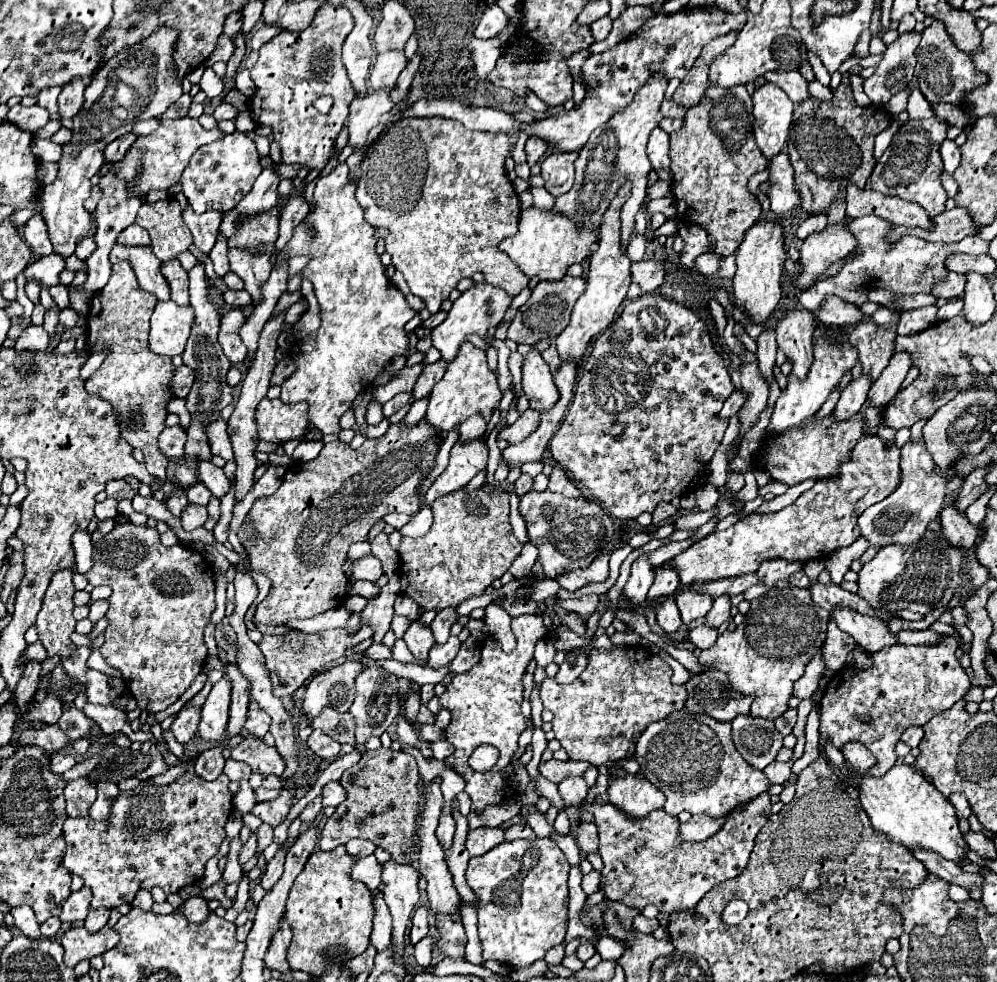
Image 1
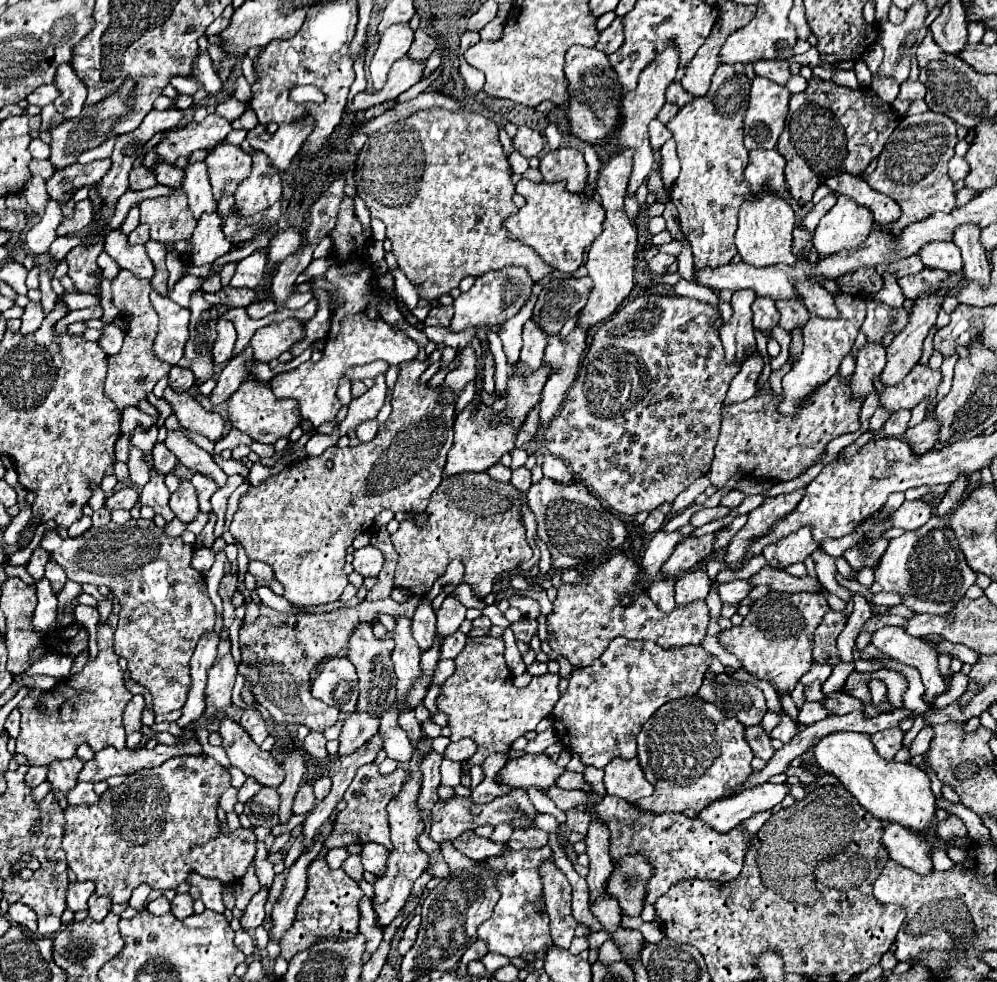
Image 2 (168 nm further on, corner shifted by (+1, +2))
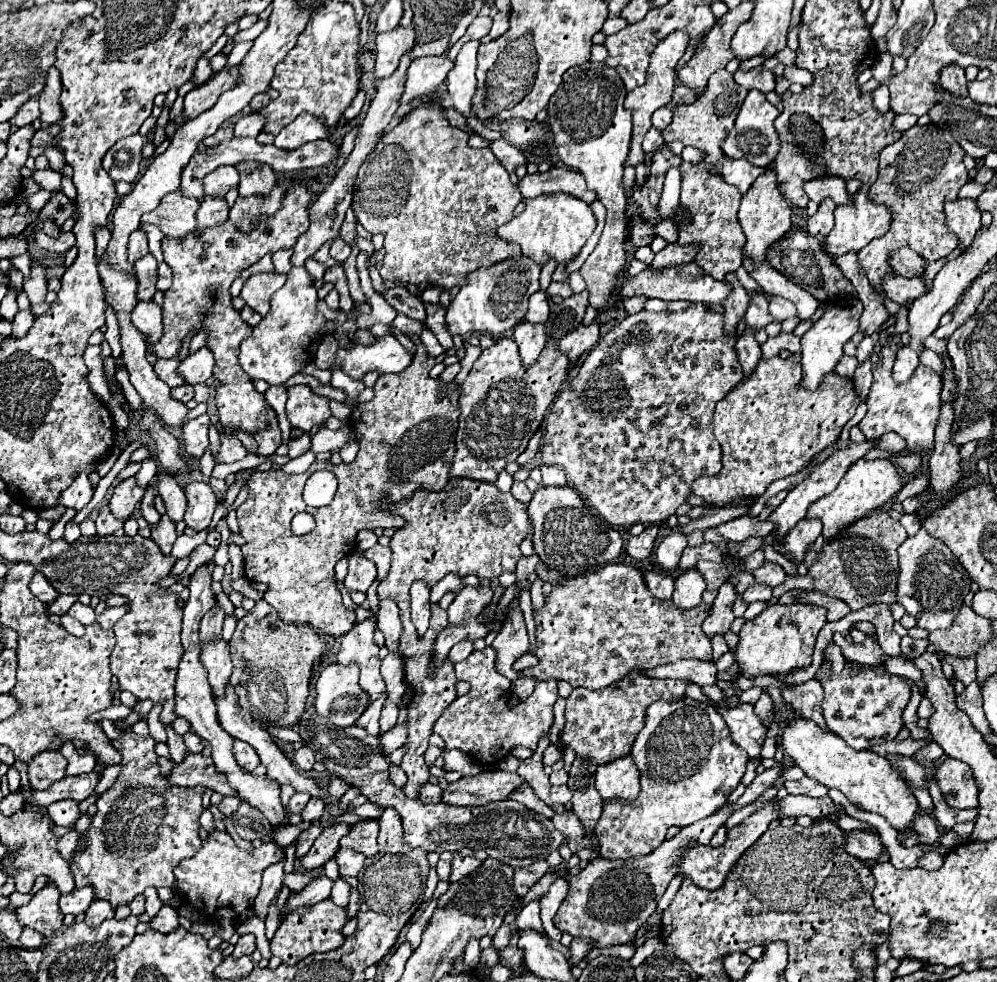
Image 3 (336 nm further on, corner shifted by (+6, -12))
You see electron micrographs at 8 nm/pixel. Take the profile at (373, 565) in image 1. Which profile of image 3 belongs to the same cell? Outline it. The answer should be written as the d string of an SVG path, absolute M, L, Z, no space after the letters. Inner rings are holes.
M353 550L347 556L347 560L349 560L349 572L347 572L347 578L345 578L345 588L349 592L353 592L353 590L367 592L367 588L373 584L375 576L377 576L373 562L367 560L361 550Z

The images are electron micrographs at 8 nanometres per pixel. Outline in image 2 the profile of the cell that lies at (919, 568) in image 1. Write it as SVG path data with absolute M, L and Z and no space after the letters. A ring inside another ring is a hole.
M932 514L924 526L890 540L890 546L874 574L884 592L900 594L906 606L918 614L948 612L976 582L976 572L966 564L960 544L954 532L950 532L946 518L936 514Z

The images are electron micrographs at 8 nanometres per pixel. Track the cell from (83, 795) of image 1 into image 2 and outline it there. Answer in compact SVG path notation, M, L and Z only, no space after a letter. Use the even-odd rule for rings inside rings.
M72 756L70 760L50 762L46 778L48 778L48 782L52 782L54 788L58 788L66 794L70 788L74 788L76 776L80 770L82 770L82 760L78 756Z

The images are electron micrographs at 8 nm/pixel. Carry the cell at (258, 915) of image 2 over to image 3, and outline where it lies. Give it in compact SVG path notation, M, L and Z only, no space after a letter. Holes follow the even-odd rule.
M245 934L239 938L239 942L235 944L235 950L233 950L233 956L239 958L239 956L245 956L245 954L251 954L255 950L255 936L253 934Z

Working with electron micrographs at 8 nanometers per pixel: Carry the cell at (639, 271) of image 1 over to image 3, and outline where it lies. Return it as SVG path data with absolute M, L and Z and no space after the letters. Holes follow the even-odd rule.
M667 244L661 252L655 254L651 268L653 270L665 270L669 266L681 266L681 264L689 264L693 260L693 256L697 254L697 246L689 244L689 246L679 246L679 244Z

